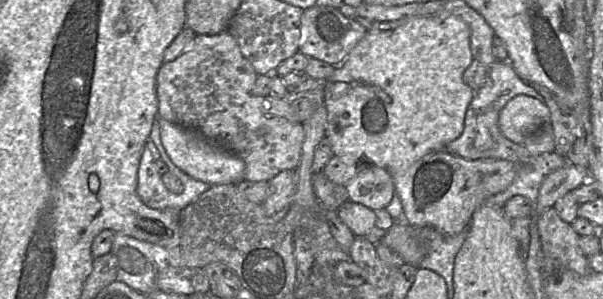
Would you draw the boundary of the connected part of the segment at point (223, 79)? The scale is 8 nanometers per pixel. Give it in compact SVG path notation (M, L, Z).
M228 31L211 36L196 35L180 56L163 63L157 73L158 117L197 131L217 146L241 158L245 163L245 181L270 181L284 170L296 169L301 158L305 130L304 124L294 120L289 99L252 94L257 77L255 69Z

